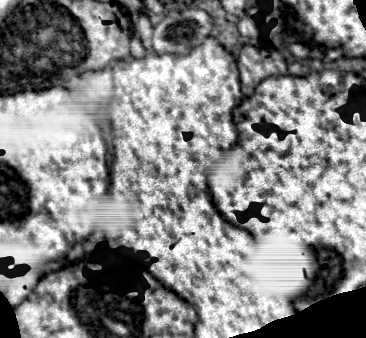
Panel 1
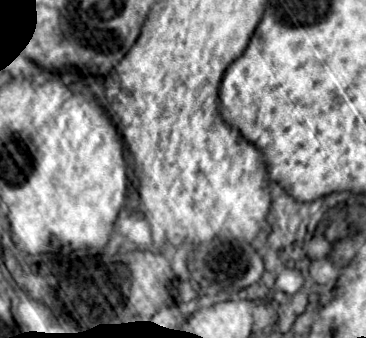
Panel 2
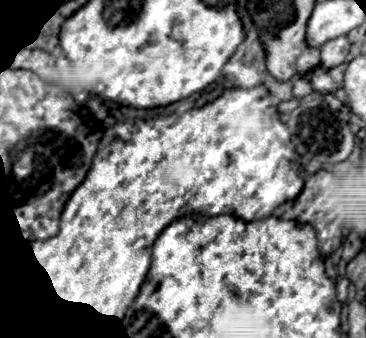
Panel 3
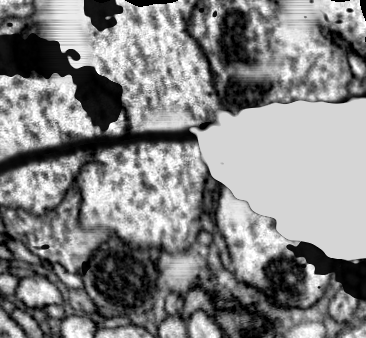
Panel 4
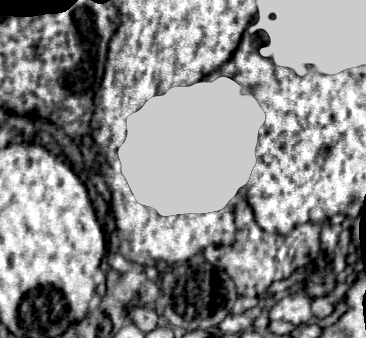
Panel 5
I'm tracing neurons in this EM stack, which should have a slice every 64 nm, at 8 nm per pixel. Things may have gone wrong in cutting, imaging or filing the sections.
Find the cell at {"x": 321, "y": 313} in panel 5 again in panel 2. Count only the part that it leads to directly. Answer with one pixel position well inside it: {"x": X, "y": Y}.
{"x": 322, "y": 271}

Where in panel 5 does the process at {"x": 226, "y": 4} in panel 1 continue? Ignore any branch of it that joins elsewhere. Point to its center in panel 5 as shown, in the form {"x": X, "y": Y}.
{"x": 294, "y": 308}

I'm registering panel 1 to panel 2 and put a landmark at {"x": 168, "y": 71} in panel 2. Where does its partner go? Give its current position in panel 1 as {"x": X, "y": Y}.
{"x": 170, "y": 234}

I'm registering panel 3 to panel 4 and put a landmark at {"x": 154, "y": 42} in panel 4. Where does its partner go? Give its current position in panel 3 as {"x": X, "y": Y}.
{"x": 79, "y": 253}

